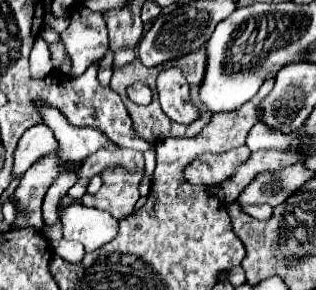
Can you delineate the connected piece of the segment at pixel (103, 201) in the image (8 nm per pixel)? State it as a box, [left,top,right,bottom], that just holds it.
[82,167,144,219]

